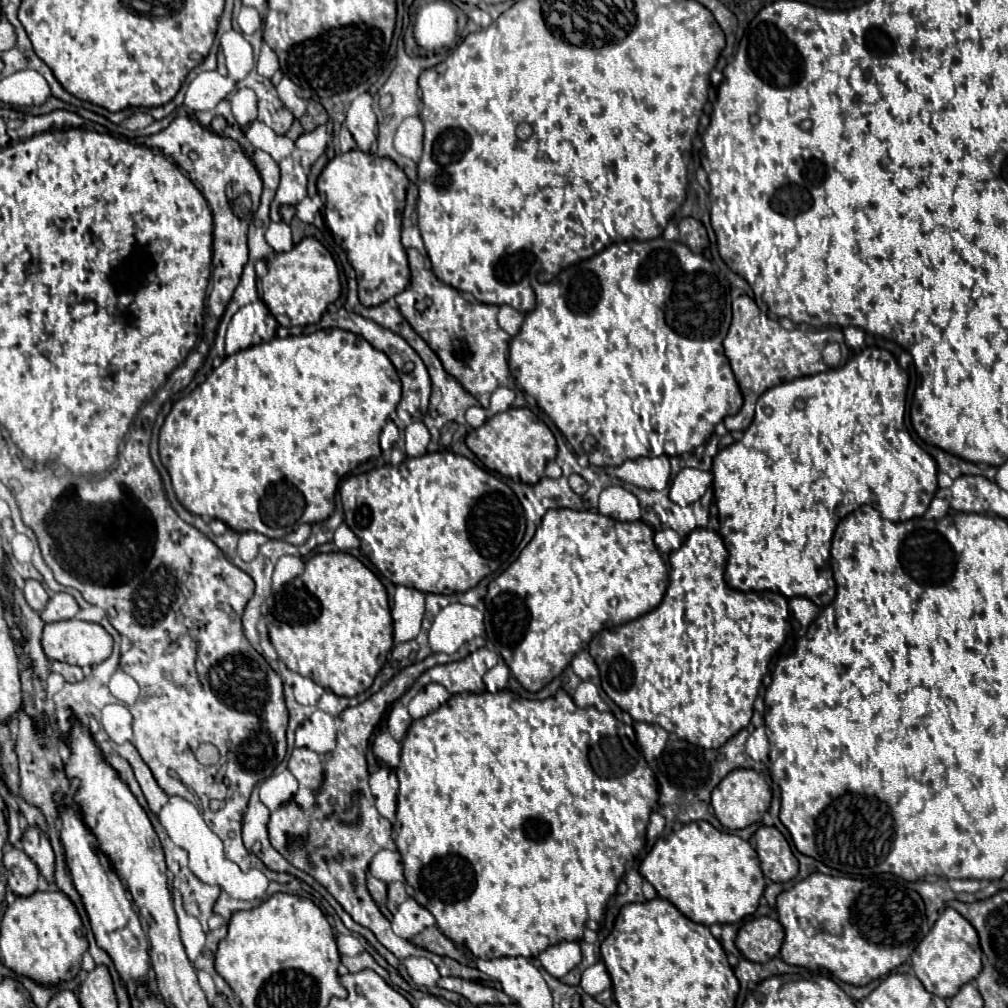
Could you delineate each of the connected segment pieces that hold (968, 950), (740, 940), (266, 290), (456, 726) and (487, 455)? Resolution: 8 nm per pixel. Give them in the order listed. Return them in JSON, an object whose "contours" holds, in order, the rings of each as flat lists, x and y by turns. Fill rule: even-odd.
{"contours":[[[947,907,935,921,931,931,917,945,917,949,911,953,911,967,915,971,915,977,929,993,947,999,953,997,961,985,973,981,979,975,982,970,982,957,977,931,955,909]],[[755,917,741,925,735,945,747,957,755,963,767,963,767,959,773,959,783,943,783,927,779,921,771,917]],[[305,237,287,253,277,253,267,263,267,275,261,279,263,301,273,313,280,326,311,325,317,323,327,309,341,293,339,271,331,253,315,239]],[[559,689,553,697,547,697,543,701,529,701,529,699,523,699,519,695,515,695,513,691,497,691,497,693,469,693,469,695,453,695,445,705,441,705,437,711,417,719,411,723,405,739,403,739,403,745,401,745,401,763,397,765,397,777,399,777,399,793,397,793,397,821,393,825,393,829,397,831,397,839,395,839,395,845,397,845,397,851,401,853,401,861,403,861,403,875,405,875,405,881,407,885,413,889,413,899,423,905,437,921,437,927,441,929,441,933,445,937,449,937,453,943,457,945,463,945,467,947,475,957,479,959,497,959,497,957,535,957,539,955,543,949,559,943,559,941,581,941,583,939,583,931,585,931,585,925,589,929,599,929,601,925,601,919,603,919,603,911,605,911,605,905,607,905,607,899,615,893,617,889,617,883,621,881,623,873,625,873,625,863,631,861,645,845,645,827,649,823,649,815,651,815,651,805,655,807,657,805,657,799,659,799,659,787,655,785,655,775,651,777,651,769,645,761,643,755,629,755,625,751,625,747,621,745,621,739,617,737,617,719,613,717,613,713,606,711,600,712,595,707,581,708,577,707,573,703,573,699,567,695,567,691]],[[509,407,503,413,491,415,481,427,469,431,465,443,487,469,531,485,543,477,545,463,557,455,557,445,551,429,527,407]]]}

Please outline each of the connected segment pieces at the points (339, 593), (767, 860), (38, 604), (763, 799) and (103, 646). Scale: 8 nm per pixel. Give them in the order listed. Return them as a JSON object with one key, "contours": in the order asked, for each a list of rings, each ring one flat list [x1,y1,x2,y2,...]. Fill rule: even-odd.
{"contours":[[[317,553,305,563,305,571,281,591,273,593,273,611,267,613,269,641,279,659,295,673,313,679,335,695,355,697,373,685,375,675,393,647,393,619,383,583,359,559,349,553]],[[761,825,755,833,757,839,757,855,761,863,761,871,775,883,791,881,797,871,799,863,787,843,787,839,775,829]],[[27,579,25,581,25,589,23,589,23,595,25,595,25,601,31,609,35,611,41,611,49,599,45,587,39,583,39,581,33,581,33,579]],[[735,769,715,787,715,791,711,795,711,805,715,809,715,817,719,819,719,823,725,829,729,829,729,831,745,829,751,823,761,821,763,813,769,809,771,789,765,783,765,779,759,773,755,773,753,769]],[[69,619,69,621,59,621,59,623,47,623,43,627,41,643,43,643,45,655,53,661,65,661,69,665,79,665,79,667,85,667,85,665,93,667,111,655,113,637,99,623]]]}

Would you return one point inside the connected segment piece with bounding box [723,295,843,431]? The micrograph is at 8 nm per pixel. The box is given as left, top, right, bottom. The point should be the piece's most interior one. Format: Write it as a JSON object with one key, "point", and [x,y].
{"point":[763,354]}

